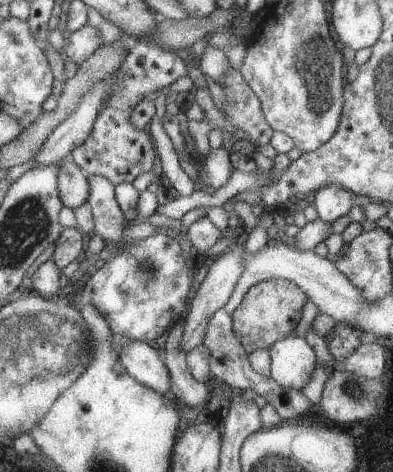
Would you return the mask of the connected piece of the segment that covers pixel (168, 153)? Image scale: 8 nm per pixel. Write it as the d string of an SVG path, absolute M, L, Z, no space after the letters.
M161 87L158 90L160 91L158 97L153 100L154 116L152 116L148 124L148 133L150 133L158 152L163 181L171 187L173 192L178 193L180 196L188 196L188 194L194 192L192 179L180 168L173 144L161 125L162 116L165 113L165 98L169 87Z

